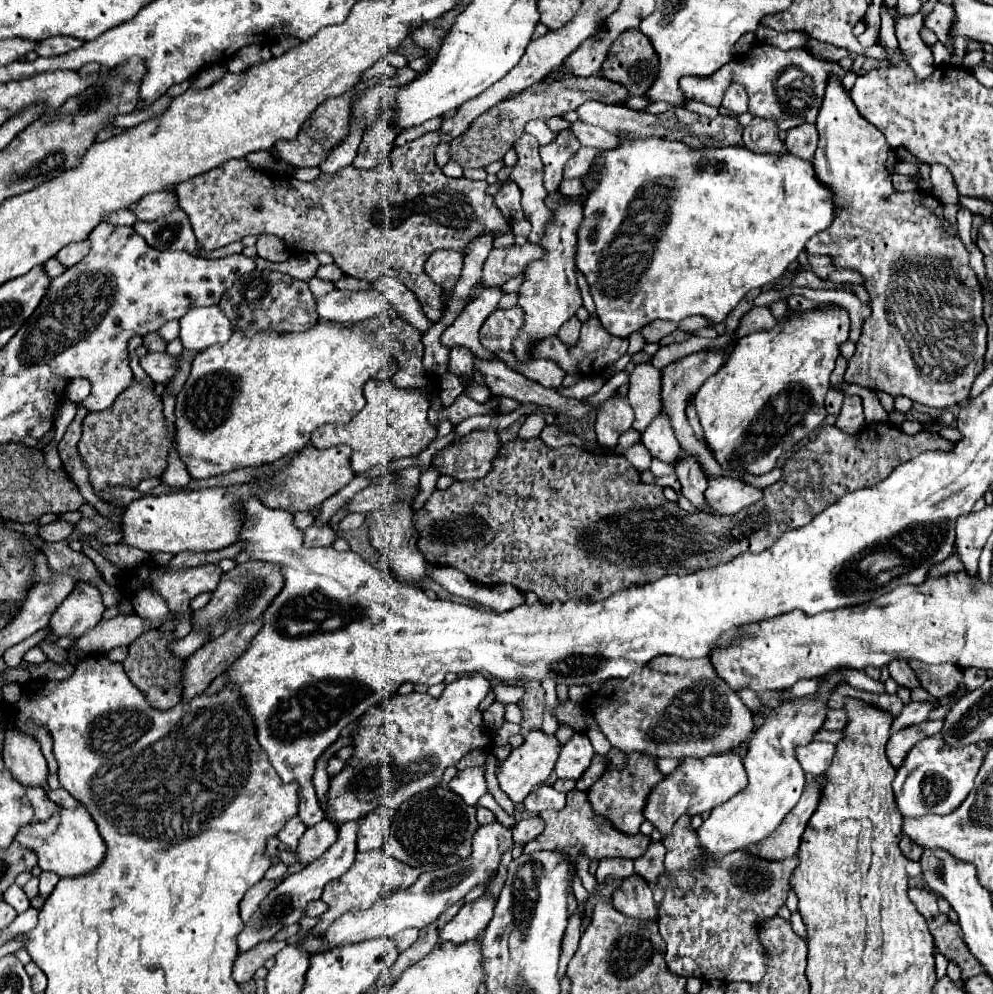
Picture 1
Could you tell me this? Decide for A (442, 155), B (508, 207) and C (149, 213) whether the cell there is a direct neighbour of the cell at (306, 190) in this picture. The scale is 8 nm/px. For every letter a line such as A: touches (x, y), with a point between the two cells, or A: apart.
A: touches (434, 155)
B: touches (500, 211)
C: touches (177, 198)

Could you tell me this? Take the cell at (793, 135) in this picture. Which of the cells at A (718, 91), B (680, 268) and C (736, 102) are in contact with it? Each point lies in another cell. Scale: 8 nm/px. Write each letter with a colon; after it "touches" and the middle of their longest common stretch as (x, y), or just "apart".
A: touches (800, 125)
B: touches (798, 156)
C: apart

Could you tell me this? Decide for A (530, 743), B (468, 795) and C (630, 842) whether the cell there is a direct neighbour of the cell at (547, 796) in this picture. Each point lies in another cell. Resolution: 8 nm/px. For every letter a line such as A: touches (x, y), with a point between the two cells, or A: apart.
A: touches (531, 791)
B: apart
C: touches (555, 809)

